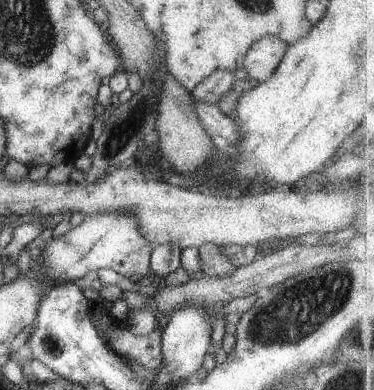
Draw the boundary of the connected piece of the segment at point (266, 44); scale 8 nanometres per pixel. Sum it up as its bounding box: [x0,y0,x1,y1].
[244,35,287,82]

